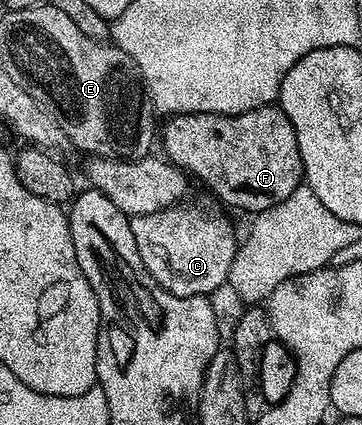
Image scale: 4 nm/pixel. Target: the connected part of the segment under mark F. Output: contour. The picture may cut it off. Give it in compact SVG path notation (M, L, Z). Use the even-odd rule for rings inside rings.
M267 106L267 150L259 146L259 140L253 144L253 136L263 132L265 138L265 120L247 118L247 138L239 142L239 130L235 117L210 112L196 112L171 116L164 121L165 129L160 129L159 144L165 147L164 155L170 164L180 168L194 181L202 180L219 199L233 208L242 208L248 214L256 214L283 202L303 184L301 155L295 150L296 138L293 128L285 128L281 116L273 116L273 106L269 114ZM273 134L277 140L273 140ZM277 144L277 146L273 146ZM293 144L293 146L289 146Z

